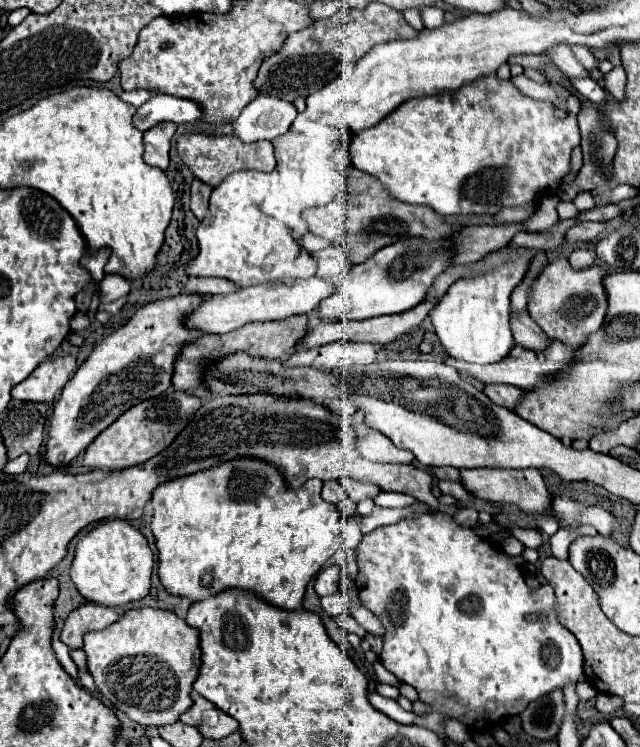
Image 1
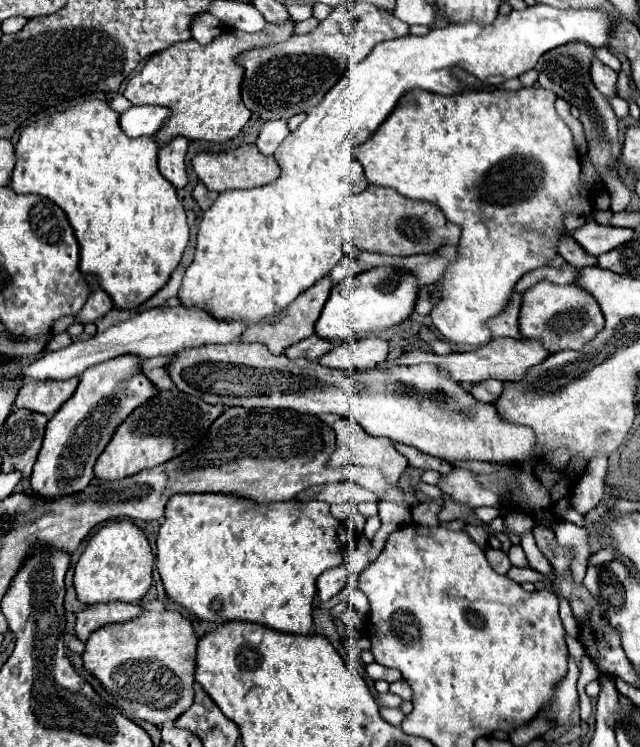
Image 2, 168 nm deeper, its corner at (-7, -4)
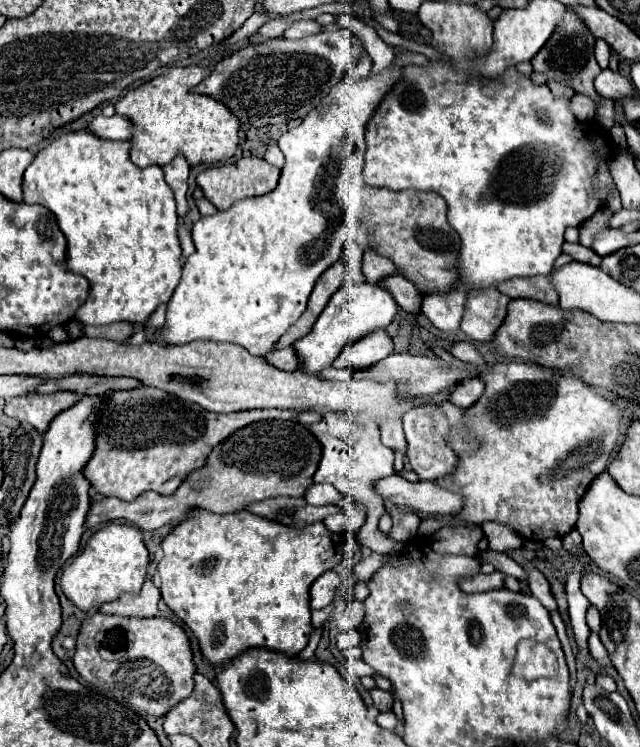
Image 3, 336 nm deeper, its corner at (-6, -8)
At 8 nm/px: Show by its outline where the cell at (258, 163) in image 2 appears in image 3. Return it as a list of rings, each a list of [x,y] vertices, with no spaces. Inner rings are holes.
[[[243,158],[233,166],[213,166],[207,168],[205,172],[201,172],[197,176],[197,184],[201,186],[203,194],[215,204],[217,210],[227,210],[229,206],[233,206],[235,202],[243,200],[243,198],[253,198],[253,196],[263,196],[271,190],[275,190],[277,182],[279,182],[281,170],[271,166],[269,162],[265,162],[263,158]]]

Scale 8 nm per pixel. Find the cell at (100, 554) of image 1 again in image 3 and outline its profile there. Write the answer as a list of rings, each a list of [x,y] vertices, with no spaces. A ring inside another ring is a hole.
[[[109,524],[97,530],[85,544],[83,552],[73,556],[61,572],[63,594],[83,612],[97,612],[101,604],[117,600],[125,592],[137,592],[145,580],[149,552],[137,528],[127,524]]]

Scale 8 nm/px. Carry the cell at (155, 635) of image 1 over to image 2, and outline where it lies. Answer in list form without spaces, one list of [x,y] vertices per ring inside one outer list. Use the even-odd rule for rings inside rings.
[[[142,612],[138,618],[124,622],[124,624],[112,624],[98,628],[92,632],[92,636],[86,642],[86,650],[82,654],[84,668],[94,674],[102,686],[112,694],[116,700],[116,706],[120,712],[130,714],[130,718],[146,720],[154,726],[164,726],[164,724],[174,724],[174,720],[186,712],[192,706],[194,698],[194,668],[196,668],[196,642],[198,638],[194,636],[190,620],[186,620],[178,612]],[[138,666],[144,666],[142,678],[134,678],[134,670]]]

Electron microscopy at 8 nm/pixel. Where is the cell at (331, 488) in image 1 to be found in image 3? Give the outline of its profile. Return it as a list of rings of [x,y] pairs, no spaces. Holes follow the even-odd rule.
[[[339,512],[339,514],[331,514],[327,520],[323,520],[323,524],[327,526],[329,532],[335,532],[335,534],[341,534],[345,530],[345,516]]]

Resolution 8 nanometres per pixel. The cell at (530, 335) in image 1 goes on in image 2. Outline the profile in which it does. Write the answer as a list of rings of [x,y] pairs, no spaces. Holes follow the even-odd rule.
[[[514,292],[512,294],[512,300],[508,304],[508,308],[496,316],[496,320],[492,320],[492,324],[488,324],[492,328],[492,334],[496,338],[516,338],[516,340],[522,340],[522,332],[520,332],[520,326],[518,326],[518,318],[520,318],[520,304],[522,304],[522,294]]]

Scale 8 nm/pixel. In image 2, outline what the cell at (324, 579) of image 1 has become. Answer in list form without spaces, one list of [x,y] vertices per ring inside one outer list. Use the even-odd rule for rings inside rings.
[[[344,564],[326,570],[320,578],[318,578],[318,596],[322,602],[330,600],[334,594],[338,594],[344,586],[346,586],[346,578],[348,578],[348,570]]]

